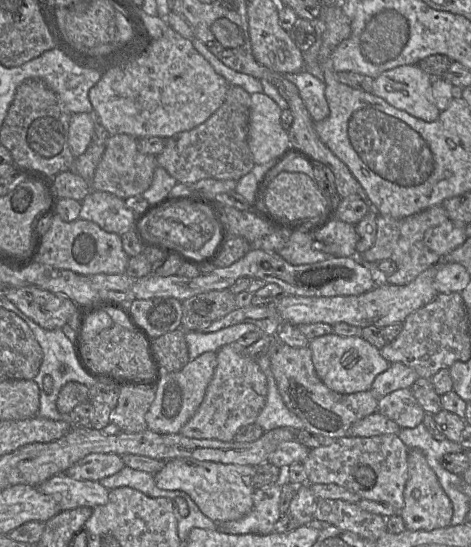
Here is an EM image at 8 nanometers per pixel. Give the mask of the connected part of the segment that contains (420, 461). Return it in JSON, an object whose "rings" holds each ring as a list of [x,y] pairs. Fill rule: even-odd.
{"rings":[[[417,448],[408,449],[408,480],[404,489],[404,506],[400,510],[406,529],[431,531],[451,525],[453,505],[429,466],[424,453]]]}

